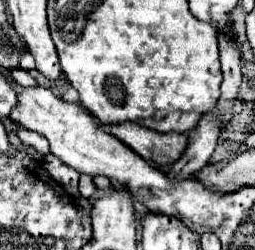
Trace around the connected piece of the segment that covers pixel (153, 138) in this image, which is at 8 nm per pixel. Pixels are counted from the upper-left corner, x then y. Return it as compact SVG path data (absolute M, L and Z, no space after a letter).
M124 122L118 126L102 124L102 128L106 128L120 142L132 148L138 156L142 156L148 162L154 162L156 166L174 164L184 154L184 148L188 146L186 134L176 134L176 132L160 134L134 122Z

